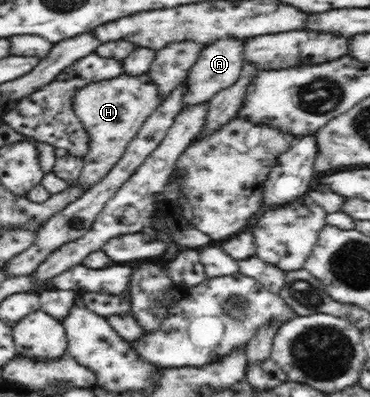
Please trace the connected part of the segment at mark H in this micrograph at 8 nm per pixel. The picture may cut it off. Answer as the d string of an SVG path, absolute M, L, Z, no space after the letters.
M148 71L141 75L121 74L113 79L90 83L75 91L71 104L84 130L89 134L89 155L83 157L84 167L75 183L80 185L83 193L95 187L111 171L111 167L115 167L127 145L135 139L147 117L159 107L163 99Z

